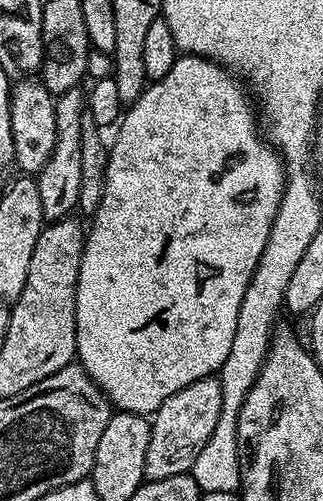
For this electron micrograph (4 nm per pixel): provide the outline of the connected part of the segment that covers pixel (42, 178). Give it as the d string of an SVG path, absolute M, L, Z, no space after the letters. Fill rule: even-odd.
M72 86L56 98L56 143L54 152L39 174L35 175L38 193L42 196L45 219L67 218L78 207L78 188L82 188L82 120L86 116L86 94L80 86Z

